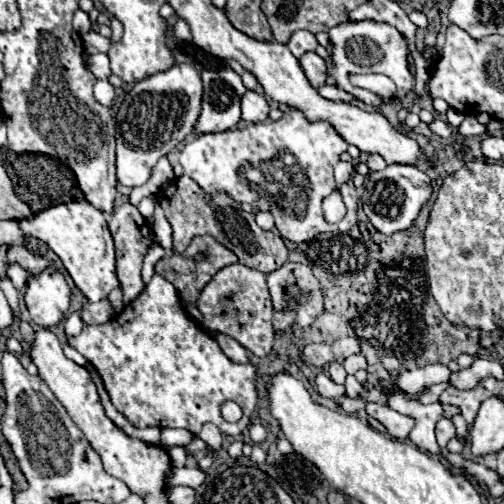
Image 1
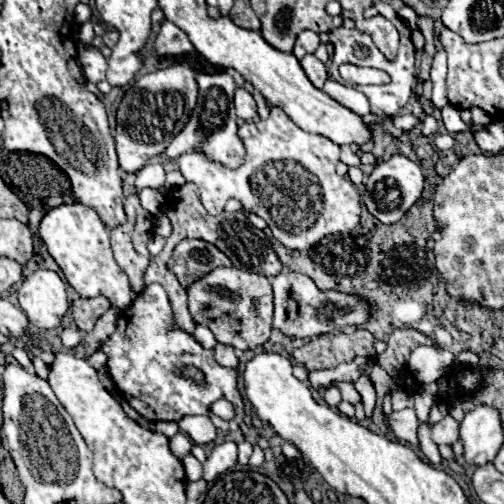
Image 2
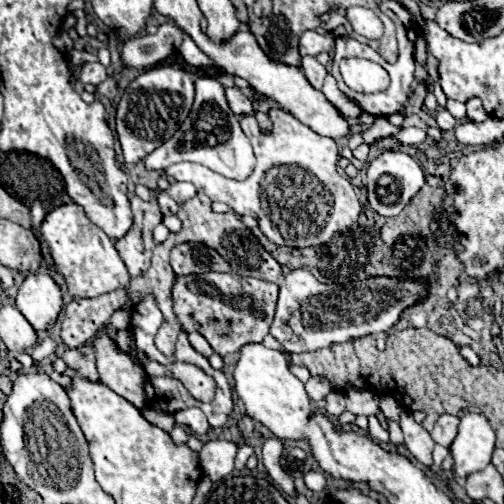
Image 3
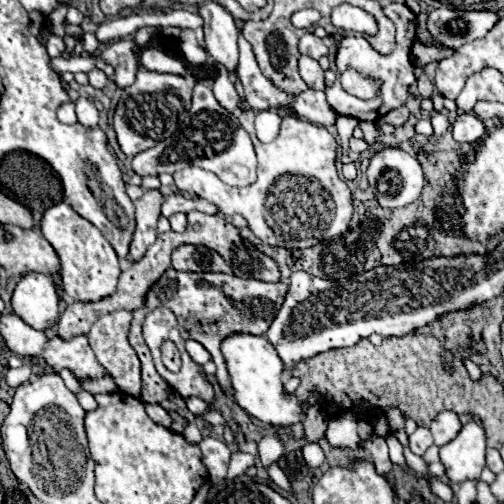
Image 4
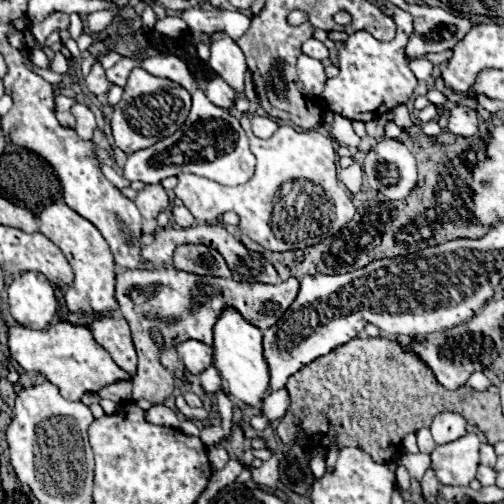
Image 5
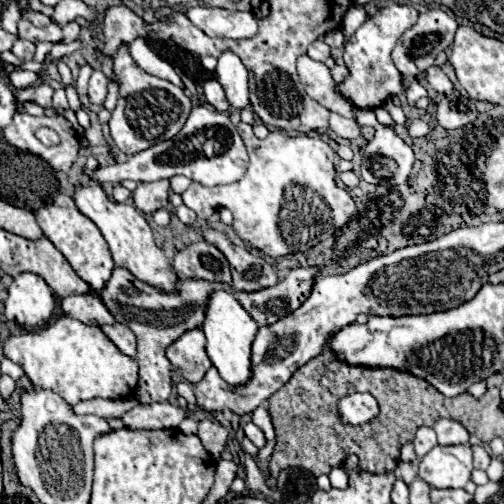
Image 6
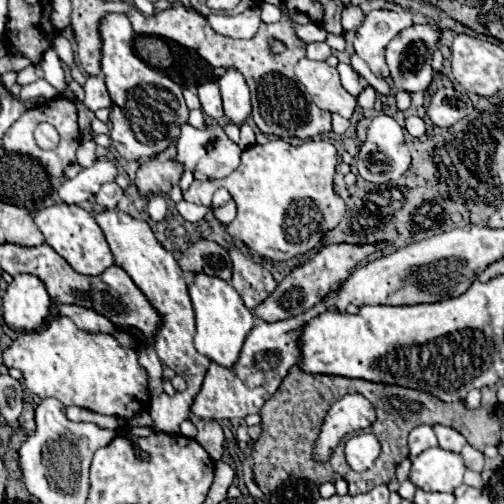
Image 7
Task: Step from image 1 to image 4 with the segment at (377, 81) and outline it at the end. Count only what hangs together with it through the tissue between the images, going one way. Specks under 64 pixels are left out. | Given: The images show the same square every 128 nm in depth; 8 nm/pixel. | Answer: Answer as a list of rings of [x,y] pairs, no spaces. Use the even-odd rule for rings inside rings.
[[[348,68],[341,75],[342,88],[354,96],[360,96],[360,98],[368,98],[368,96],[376,96],[376,90],[378,90],[378,84],[372,82],[372,80],[364,80],[358,72],[352,68]]]

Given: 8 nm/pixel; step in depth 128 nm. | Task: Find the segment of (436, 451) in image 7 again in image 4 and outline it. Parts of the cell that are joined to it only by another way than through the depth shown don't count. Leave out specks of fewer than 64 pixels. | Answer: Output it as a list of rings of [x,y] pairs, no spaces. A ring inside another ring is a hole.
[[[468,422],[462,426],[460,434],[440,448],[440,462],[446,468],[450,482],[476,480],[484,468],[486,436],[484,428],[478,422]]]

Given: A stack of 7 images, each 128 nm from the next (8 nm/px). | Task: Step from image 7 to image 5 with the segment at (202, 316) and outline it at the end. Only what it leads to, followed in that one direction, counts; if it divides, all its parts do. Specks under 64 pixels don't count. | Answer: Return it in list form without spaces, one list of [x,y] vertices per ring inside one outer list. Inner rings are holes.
[[[232,306],[224,308],[214,324],[214,366],[222,380],[226,382],[226,390],[236,400],[250,404],[254,408],[262,408],[262,398],[268,394],[268,366],[262,356],[262,332],[252,326],[248,320],[240,316],[240,312]]]

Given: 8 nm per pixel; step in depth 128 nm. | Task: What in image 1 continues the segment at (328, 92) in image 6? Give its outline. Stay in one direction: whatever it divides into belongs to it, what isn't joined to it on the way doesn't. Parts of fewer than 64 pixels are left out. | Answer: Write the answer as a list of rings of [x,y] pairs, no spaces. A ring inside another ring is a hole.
[[[306,52],[300,58],[300,66],[304,68],[304,74],[308,78],[308,82],[314,88],[320,88],[326,80],[326,62],[316,54],[316,52]]]

